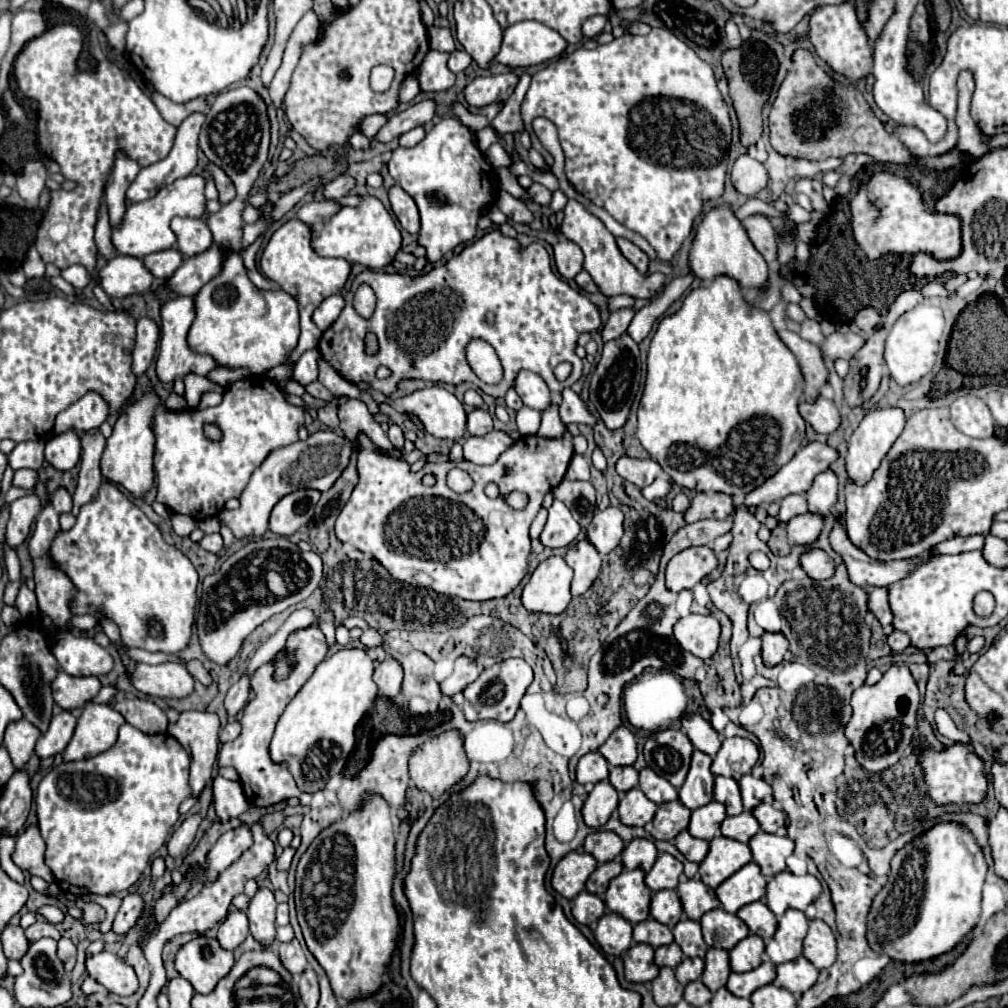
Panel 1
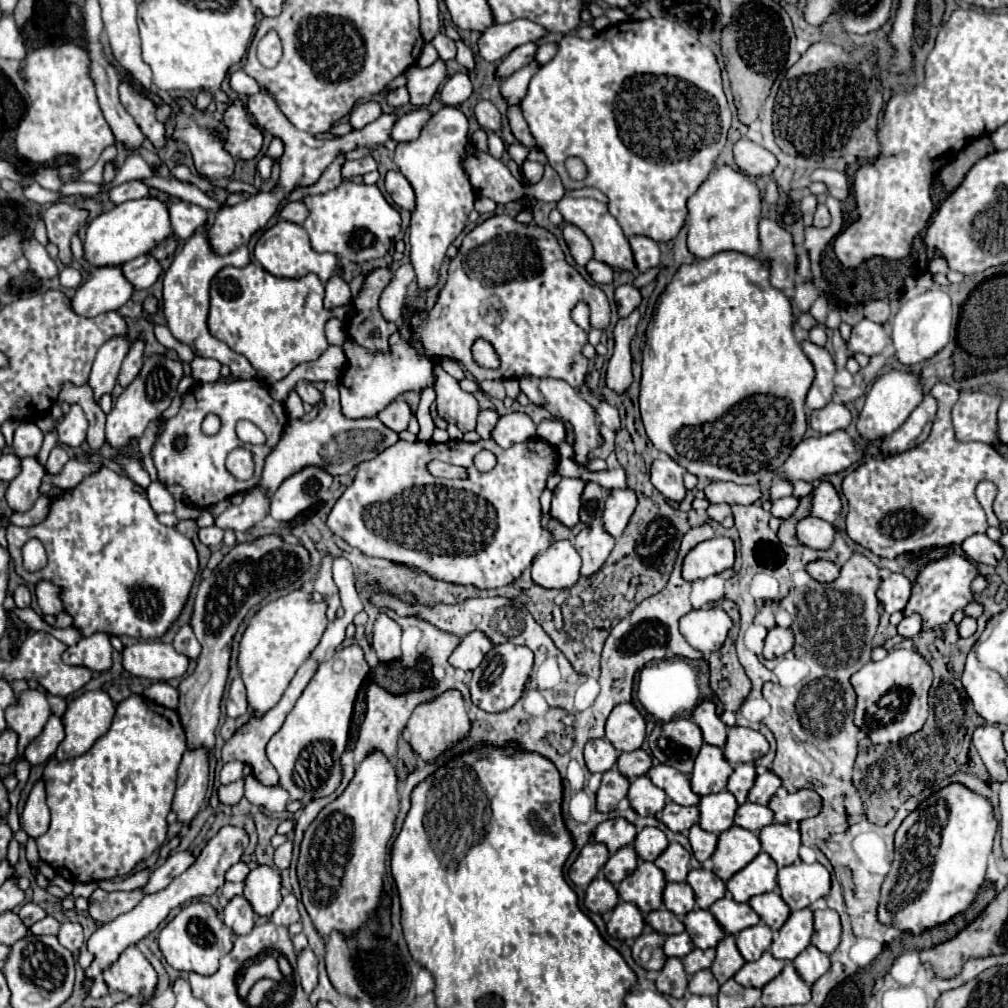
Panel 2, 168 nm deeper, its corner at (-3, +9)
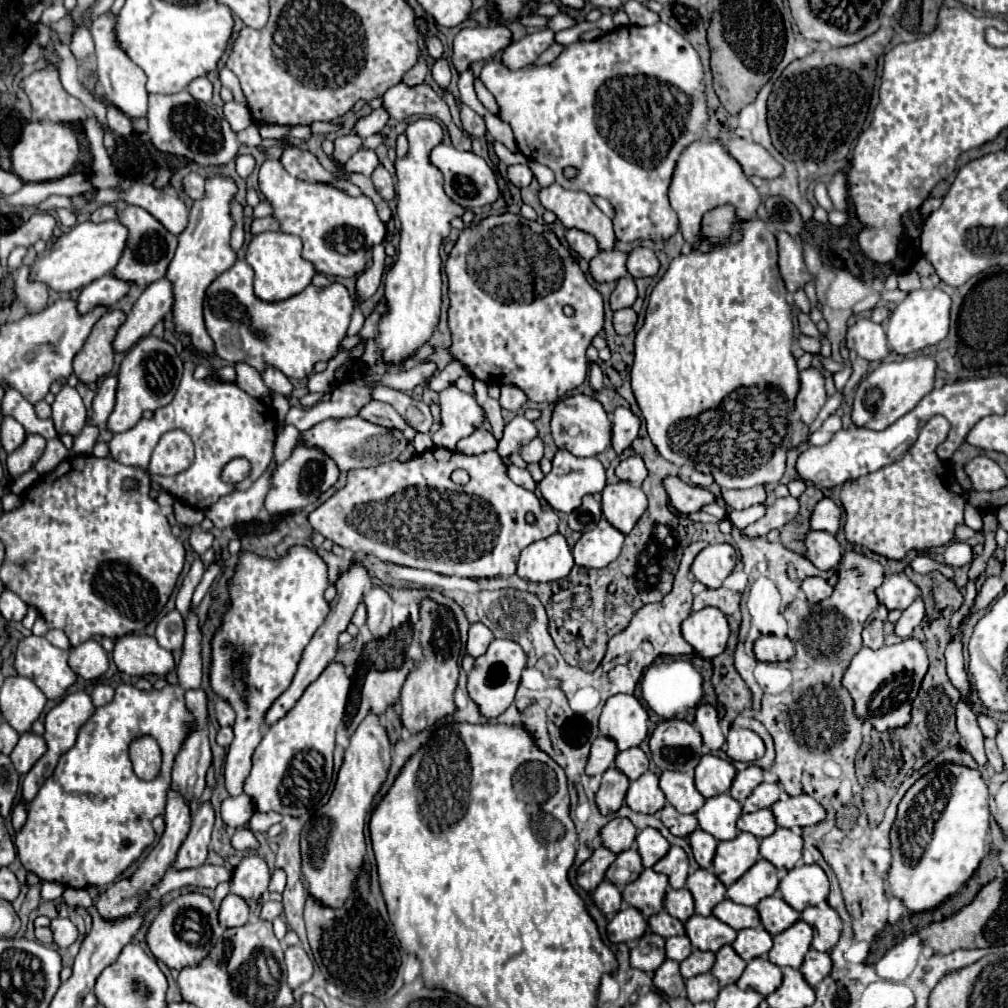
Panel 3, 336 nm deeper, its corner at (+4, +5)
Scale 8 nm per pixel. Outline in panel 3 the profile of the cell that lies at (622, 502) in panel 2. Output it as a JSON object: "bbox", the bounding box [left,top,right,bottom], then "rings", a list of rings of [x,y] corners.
{"bbox":[602,482,646,534],"rings":[[[630,482],[606,484],[602,490],[602,514],[622,534],[628,534],[634,528],[644,510],[646,496]]]}

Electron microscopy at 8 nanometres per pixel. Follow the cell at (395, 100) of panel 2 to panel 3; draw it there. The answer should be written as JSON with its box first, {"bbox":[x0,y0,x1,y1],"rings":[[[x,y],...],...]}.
{"bbox":[352,106,390,138],"rings":[[[382,106],[382,108],[376,108],[370,116],[366,116],[366,118],[362,118],[362,120],[358,120],[352,132],[354,132],[354,134],[358,134],[358,136],[362,136],[362,138],[372,136],[372,134],[380,132],[380,130],[386,126],[388,118],[390,118],[390,116],[388,116],[388,112],[386,112],[386,108],[384,108],[384,106]]]}

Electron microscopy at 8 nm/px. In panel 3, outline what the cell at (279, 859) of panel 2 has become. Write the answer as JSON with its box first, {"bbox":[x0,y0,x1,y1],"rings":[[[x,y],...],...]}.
{"bbox":[270,868,286,892],"rings":[[[276,868],[272,874],[272,882],[270,882],[270,890],[272,892],[282,892],[286,886],[286,874],[282,872],[282,868]]]}

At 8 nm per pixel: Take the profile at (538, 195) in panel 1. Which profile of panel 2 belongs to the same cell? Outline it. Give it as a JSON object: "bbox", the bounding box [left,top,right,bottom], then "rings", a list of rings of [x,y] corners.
{"bbox":[521,160,543,184],"rings":[[[525,160],[523,166],[521,166],[521,170],[523,170],[523,176],[525,176],[525,180],[529,184],[537,184],[543,178],[543,164],[539,164],[539,162]]]}

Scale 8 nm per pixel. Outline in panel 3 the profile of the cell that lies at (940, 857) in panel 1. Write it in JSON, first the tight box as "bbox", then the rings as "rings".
{"bbox":[888,764,988,912],"rings":[[[956,764],[938,766],[906,792],[890,830],[892,864],[888,886],[890,896],[902,900],[908,912],[938,908],[972,878],[986,856],[988,798],[988,786],[980,772]]]}

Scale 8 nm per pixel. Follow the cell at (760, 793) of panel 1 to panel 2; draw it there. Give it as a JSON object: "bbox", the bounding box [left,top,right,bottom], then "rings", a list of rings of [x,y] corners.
{"bbox":[747,770,781,804],"rings":[[[759,770],[747,800],[755,804],[769,804],[769,800],[775,796],[779,788],[781,788],[781,778],[777,774],[773,774],[771,770]]]}

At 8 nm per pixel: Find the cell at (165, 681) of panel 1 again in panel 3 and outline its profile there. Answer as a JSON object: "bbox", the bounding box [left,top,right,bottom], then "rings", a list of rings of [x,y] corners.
{"bbox":[112,634,174,676],"rings":[[[132,634],[116,640],[112,652],[114,664],[128,676],[166,676],[174,670],[174,658],[160,648],[156,638],[144,634]]]}

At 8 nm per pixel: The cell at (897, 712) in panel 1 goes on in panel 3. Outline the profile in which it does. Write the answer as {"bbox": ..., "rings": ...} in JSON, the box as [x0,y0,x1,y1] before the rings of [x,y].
{"bbox":[842,638,926,732],"rings":[[[910,638],[894,646],[882,646],[880,650],[862,648],[850,662],[842,678],[842,686],[854,700],[854,714],[862,720],[870,720],[878,732],[888,732],[910,722],[912,702],[926,676],[926,670],[926,650],[918,640]]]}

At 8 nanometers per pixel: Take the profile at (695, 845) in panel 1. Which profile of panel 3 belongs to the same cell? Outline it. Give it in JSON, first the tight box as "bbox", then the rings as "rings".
{"bbox":[690,828,718,868],"rings":[[[696,828],[696,830],[690,834],[690,848],[692,848],[694,860],[696,860],[702,868],[710,868],[710,866],[712,866],[712,858],[714,858],[716,846],[718,846],[718,840],[716,840],[714,836],[706,834],[706,832],[700,830],[700,828]]]}

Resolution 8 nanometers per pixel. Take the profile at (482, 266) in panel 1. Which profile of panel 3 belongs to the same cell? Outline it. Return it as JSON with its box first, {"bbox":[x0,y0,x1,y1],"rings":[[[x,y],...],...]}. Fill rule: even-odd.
{"bbox":[446,214,604,404],"rings":[[[516,214],[488,216],[482,222],[462,230],[448,256],[446,276],[452,302],[450,354],[476,380],[498,386],[512,384],[524,390],[528,400],[548,404],[558,402],[570,390],[578,388],[586,380],[588,376],[586,348],[604,326],[604,302],[600,292],[594,286],[590,286],[590,282],[582,274],[570,252],[560,244],[556,234],[548,226],[538,224],[534,220],[526,220]],[[564,304],[570,304],[574,308],[572,318],[564,316],[562,312]]]}

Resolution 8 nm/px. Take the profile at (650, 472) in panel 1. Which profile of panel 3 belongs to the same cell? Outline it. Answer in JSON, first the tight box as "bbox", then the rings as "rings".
{"bbox":[664,476,714,514],"rings":[[[666,476],[664,478],[664,490],[668,494],[668,502],[682,514],[698,512],[704,504],[714,502],[714,496],[708,490],[686,484],[676,476]]]}

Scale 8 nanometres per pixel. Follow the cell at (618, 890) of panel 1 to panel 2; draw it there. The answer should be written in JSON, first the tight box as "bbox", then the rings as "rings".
{"bbox":[619,862,665,914],"rings":[[[641,862],[637,870],[619,884],[619,896],[635,904],[643,914],[659,910],[663,904],[665,876],[653,862]]]}

